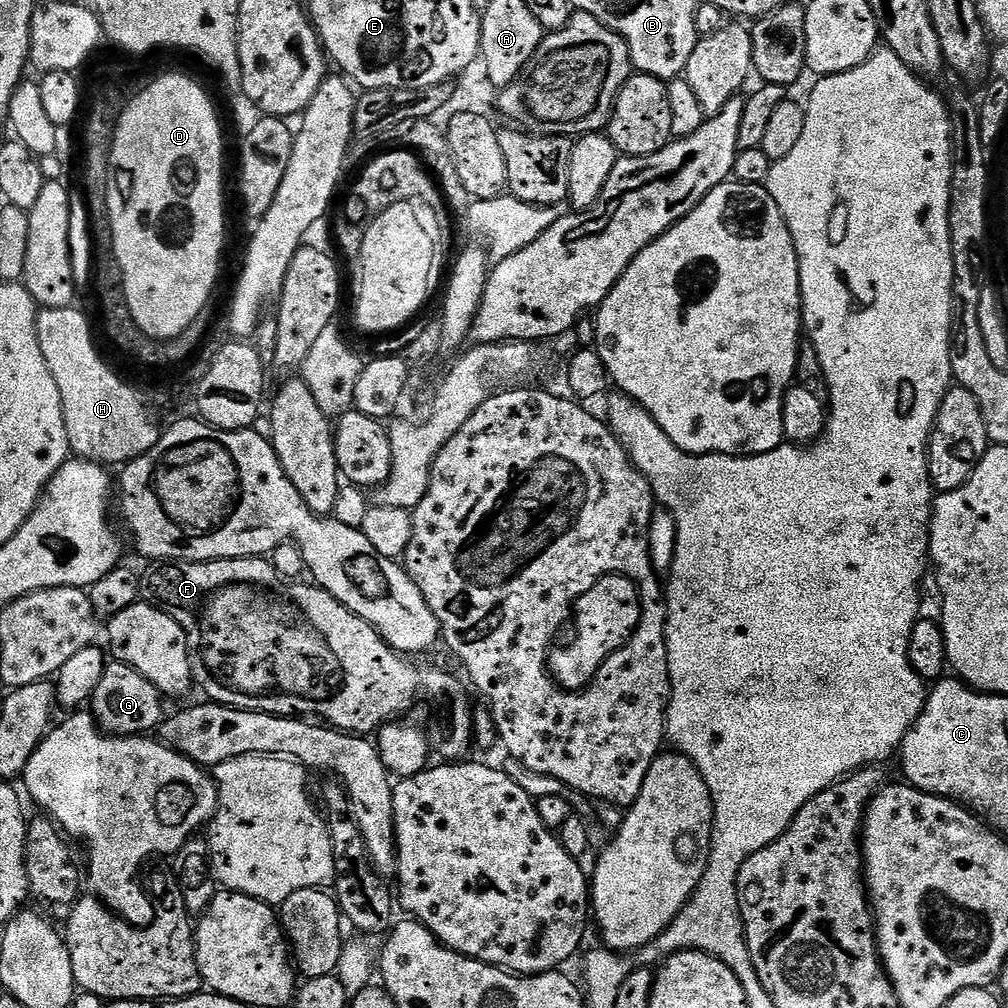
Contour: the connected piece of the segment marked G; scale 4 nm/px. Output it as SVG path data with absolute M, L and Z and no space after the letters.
M112 662L105 667L98 690L94 690L90 711L103 731L113 736L139 736L159 729L166 716L163 702L162 693L150 681L142 678L138 670Z

